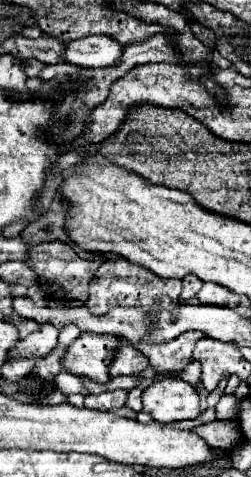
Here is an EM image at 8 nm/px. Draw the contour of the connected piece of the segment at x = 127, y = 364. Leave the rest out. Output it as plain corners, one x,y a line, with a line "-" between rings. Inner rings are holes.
130,344
122,346
116,354
116,360
110,366
110,376
120,376
120,374
138,374
142,372
142,366
136,366
136,354
138,350

